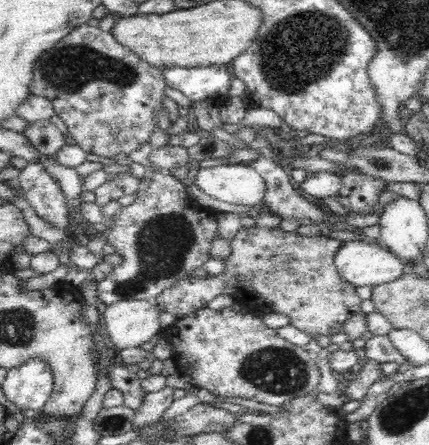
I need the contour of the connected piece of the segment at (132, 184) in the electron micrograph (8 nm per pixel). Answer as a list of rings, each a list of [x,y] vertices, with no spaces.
[[[131,172],[108,174],[106,181],[94,191],[95,204],[102,209],[108,201],[116,201],[123,195],[133,195],[139,187],[139,178],[134,177]]]

